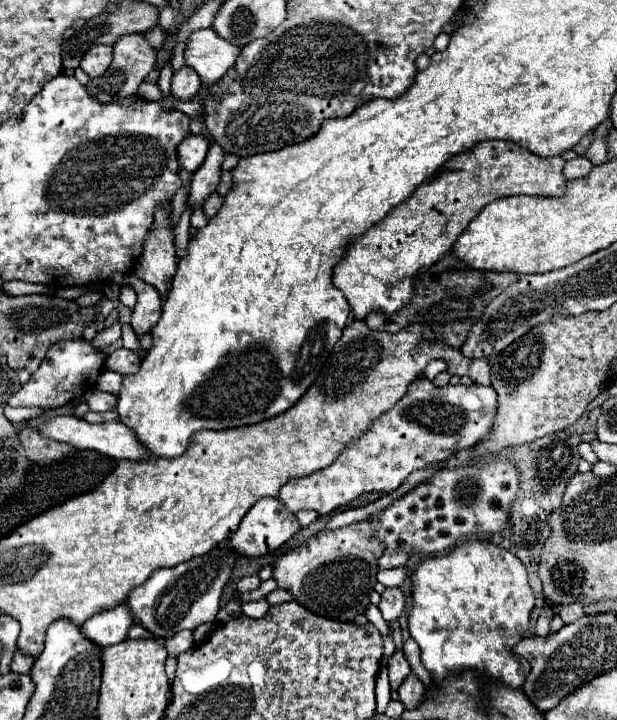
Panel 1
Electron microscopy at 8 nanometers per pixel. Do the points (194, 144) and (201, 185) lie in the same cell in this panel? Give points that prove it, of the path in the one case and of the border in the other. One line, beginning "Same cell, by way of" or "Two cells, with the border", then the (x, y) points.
Two cells, with the border (193, 174), (195, 171), (197, 171), (199, 167), (201, 167), (203, 161), (205, 161), (210, 144)

